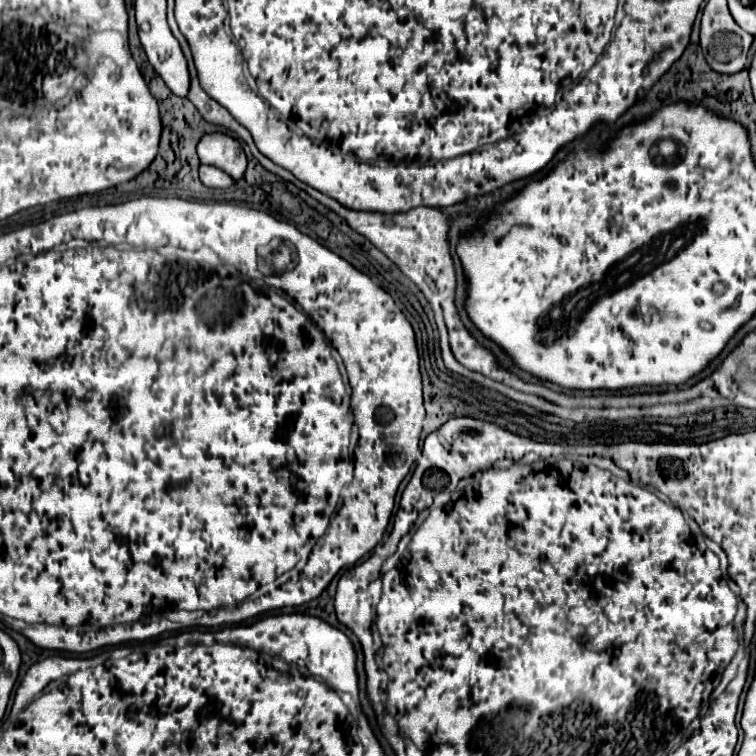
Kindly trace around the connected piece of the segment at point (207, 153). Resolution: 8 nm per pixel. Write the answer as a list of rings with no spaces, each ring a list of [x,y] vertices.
[[[222,133],[204,135],[198,143],[198,157],[202,163],[214,165],[224,173],[230,173],[234,181],[242,179],[246,171],[246,155],[240,143]]]

